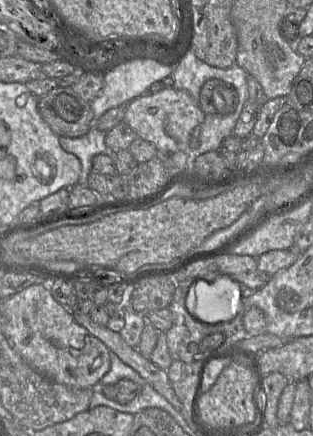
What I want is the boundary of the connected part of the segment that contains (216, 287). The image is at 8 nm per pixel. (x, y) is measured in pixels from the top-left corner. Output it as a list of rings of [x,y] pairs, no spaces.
[[[220,274],[213,282],[203,279],[196,281],[195,301],[190,313],[199,321],[206,323],[228,322],[233,320],[239,313],[245,313],[244,287],[228,275]]]

